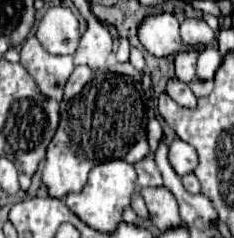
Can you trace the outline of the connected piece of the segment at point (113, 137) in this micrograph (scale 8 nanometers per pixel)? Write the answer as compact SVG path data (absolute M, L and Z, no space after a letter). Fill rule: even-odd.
M98 73L86 85L82 95L60 103L60 125L48 145L46 163L42 169L42 179L44 179L44 185L48 187L48 193L52 197L62 199L68 191L80 191L92 167L112 161L112 159L124 159L130 147L134 147L144 137L146 119L148 119L146 117L146 97L144 97L144 89L140 81L128 75L118 75L118 73Z

